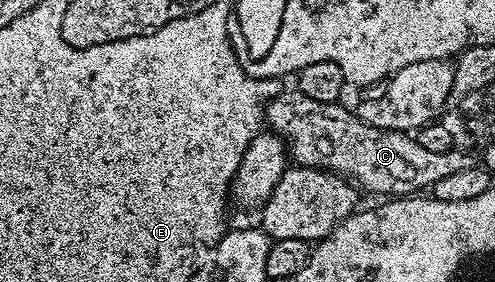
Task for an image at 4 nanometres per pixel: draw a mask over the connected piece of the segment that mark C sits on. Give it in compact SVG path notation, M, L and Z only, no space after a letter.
M290 89L269 103L263 112L265 123L274 128L282 127L291 139L293 159L296 164L309 167L329 168L331 171L343 173L346 177L362 187L379 195L393 195L392 197L407 197L425 187L430 188L448 174L459 169L469 169L475 166L473 160L468 160L460 153L457 147L445 152L429 151L420 147L410 132L401 129L383 128L369 122L366 116L357 115L356 111L347 105L342 105L342 100L314 101L305 99L304 95Z

